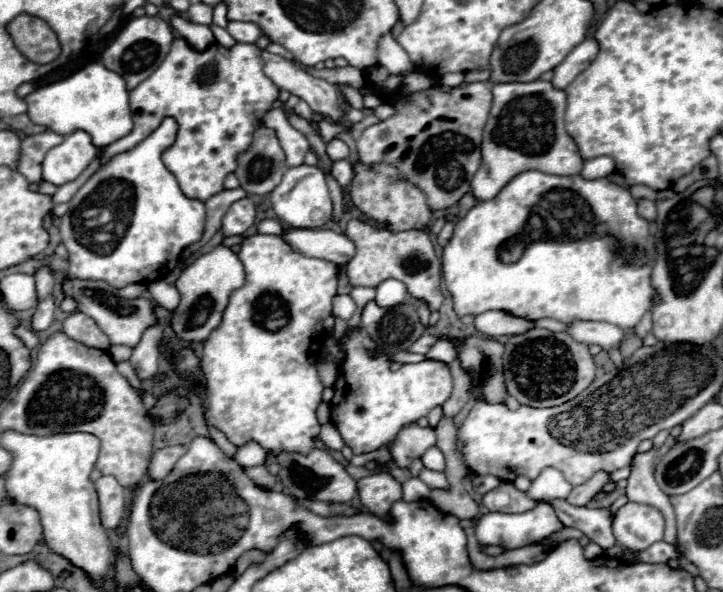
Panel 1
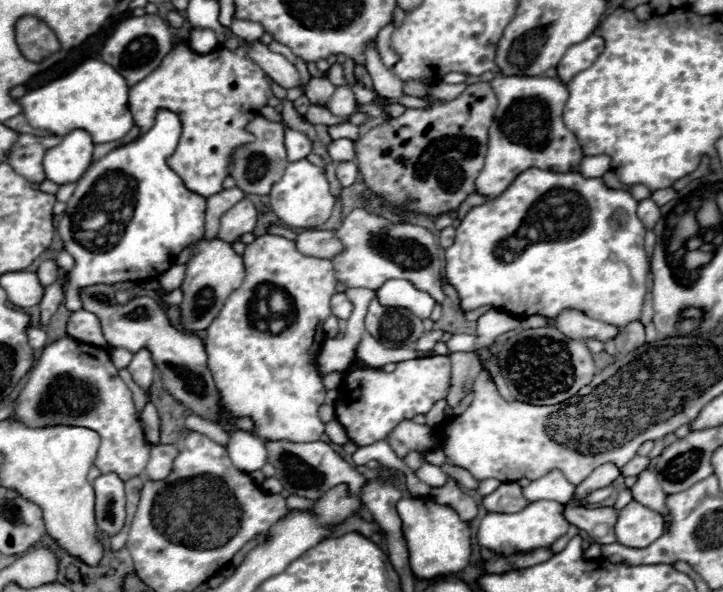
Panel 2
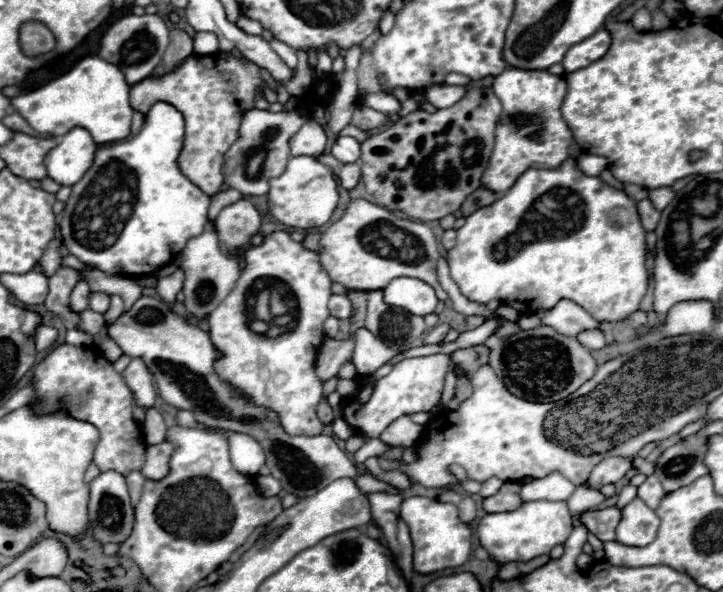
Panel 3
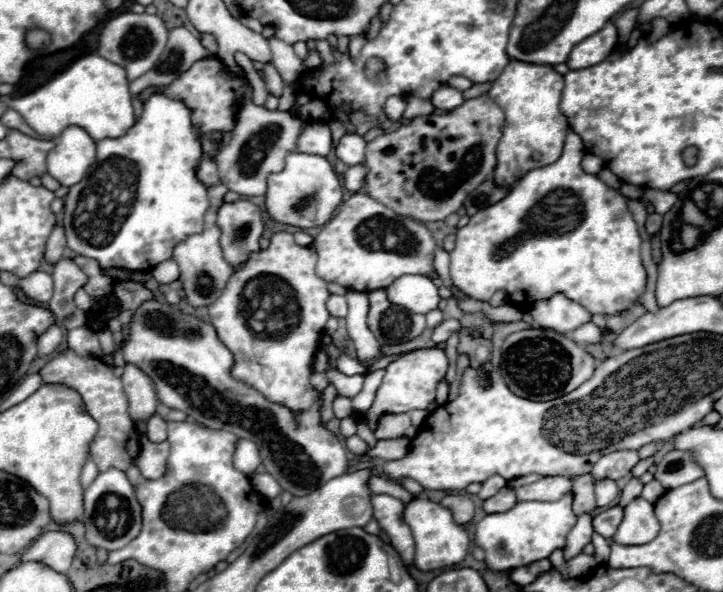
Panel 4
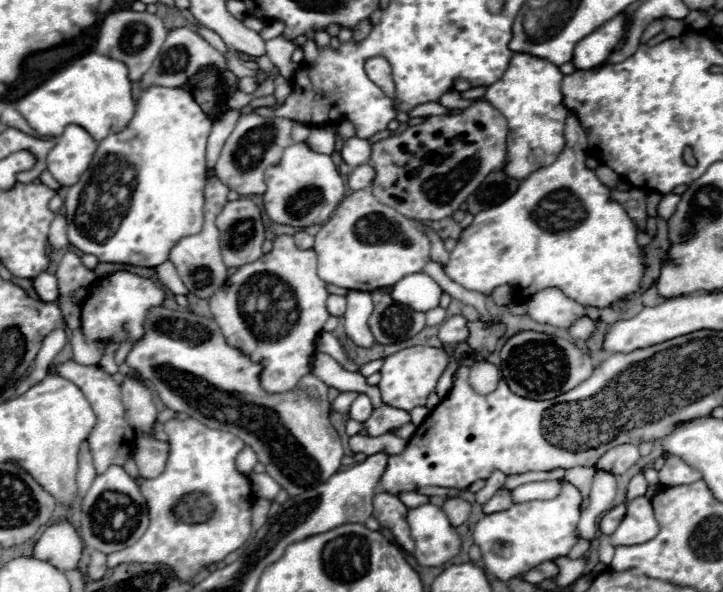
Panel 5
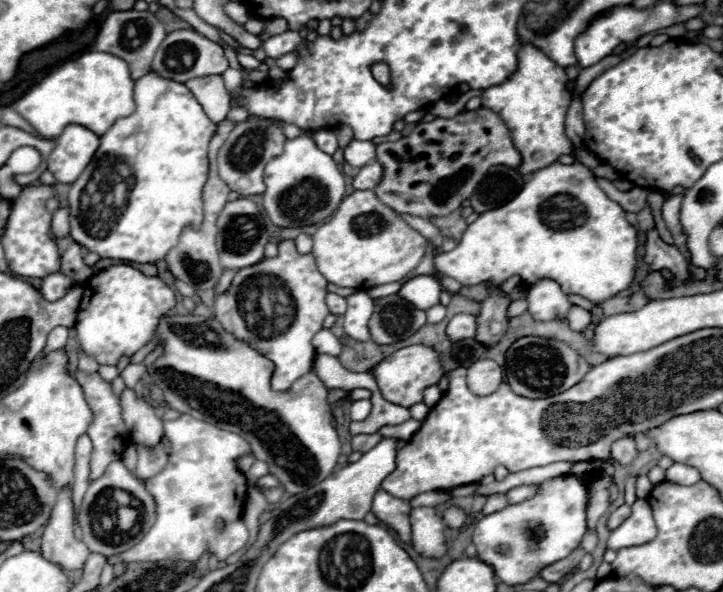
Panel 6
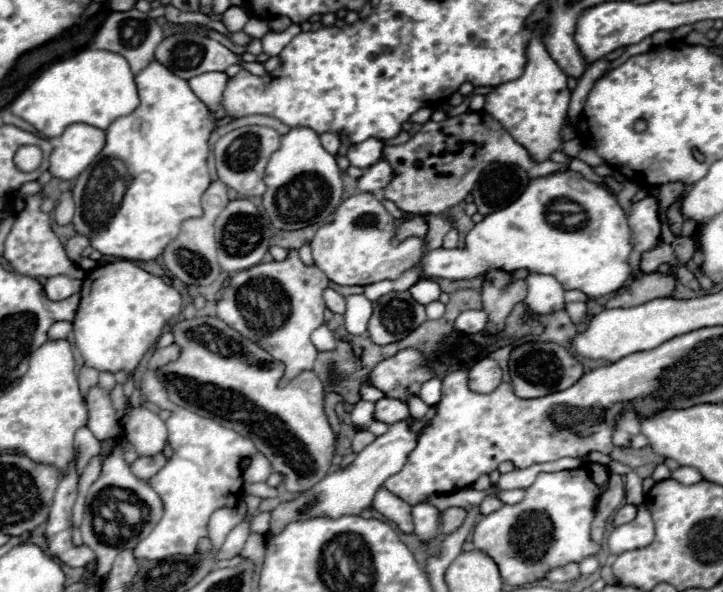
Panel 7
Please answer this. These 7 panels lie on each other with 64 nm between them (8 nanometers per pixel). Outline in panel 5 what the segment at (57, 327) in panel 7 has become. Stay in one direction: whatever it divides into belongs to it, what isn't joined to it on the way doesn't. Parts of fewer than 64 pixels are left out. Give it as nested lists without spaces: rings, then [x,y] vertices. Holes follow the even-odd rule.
[[[62,328],[52,330],[52,332],[44,338],[44,344],[42,344],[38,356],[36,356],[34,368],[32,368],[32,372],[19,383],[16,394],[24,394],[30,386],[34,386],[36,382],[40,382],[40,380],[46,376],[46,372],[48,372],[54,356],[64,348],[64,344],[66,344],[66,330],[62,330]]]

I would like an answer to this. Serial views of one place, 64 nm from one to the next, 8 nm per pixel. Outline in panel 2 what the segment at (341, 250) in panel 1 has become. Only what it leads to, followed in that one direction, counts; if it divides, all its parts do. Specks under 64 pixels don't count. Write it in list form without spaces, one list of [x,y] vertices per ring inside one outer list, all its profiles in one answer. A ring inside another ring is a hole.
[[[304,230],[298,234],[296,246],[302,254],[318,258],[332,258],[342,250],[342,244],[330,230]]]

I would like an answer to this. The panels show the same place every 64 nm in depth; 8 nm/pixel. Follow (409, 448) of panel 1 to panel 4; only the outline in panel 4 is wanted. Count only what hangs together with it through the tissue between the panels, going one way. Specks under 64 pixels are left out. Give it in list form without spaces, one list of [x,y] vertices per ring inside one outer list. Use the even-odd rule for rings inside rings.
[[[384,414],[380,416],[378,424],[376,424],[376,430],[374,430],[374,436],[376,438],[414,438],[416,434],[416,428],[412,426],[408,414]]]

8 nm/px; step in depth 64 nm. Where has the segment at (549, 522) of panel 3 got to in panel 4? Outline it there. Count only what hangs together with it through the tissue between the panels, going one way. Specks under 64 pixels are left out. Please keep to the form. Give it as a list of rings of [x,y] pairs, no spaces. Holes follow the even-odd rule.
[[[568,494],[556,502],[518,502],[508,512],[484,516],[476,524],[474,542],[486,552],[486,566],[492,572],[510,572],[514,568],[548,558],[554,550],[564,550],[566,536],[576,524],[572,500],[574,496]]]

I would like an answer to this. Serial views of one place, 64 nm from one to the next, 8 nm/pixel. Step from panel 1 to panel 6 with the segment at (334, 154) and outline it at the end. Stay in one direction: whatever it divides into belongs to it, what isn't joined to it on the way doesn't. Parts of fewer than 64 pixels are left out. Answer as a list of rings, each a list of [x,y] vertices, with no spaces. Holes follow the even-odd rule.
[[[352,140],[348,144],[348,148],[344,150],[344,158],[350,166],[354,168],[362,168],[364,164],[372,162],[376,158],[376,144],[374,142],[360,142],[360,140]]]

